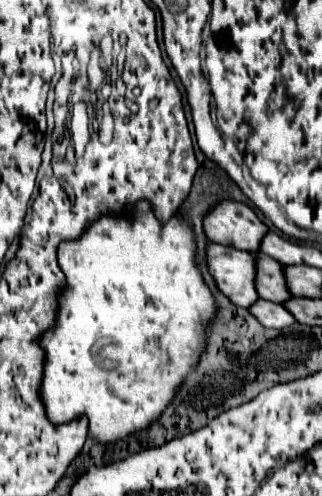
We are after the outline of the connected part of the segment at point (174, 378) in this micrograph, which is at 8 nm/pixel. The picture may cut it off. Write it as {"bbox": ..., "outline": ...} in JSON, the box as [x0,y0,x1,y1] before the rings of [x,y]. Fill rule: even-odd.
{"bbox":[42,202,216,442],"outline":[[[140,202],[138,206],[134,206],[130,210],[128,218],[114,218],[114,216],[104,216],[98,222],[94,222],[78,240],[72,242],[62,242],[58,246],[58,264],[62,268],[62,272],[66,274],[66,290],[60,296],[60,308],[58,308],[58,318],[56,318],[56,326],[52,330],[48,330],[42,338],[42,348],[46,350],[46,364],[44,364],[44,390],[42,390],[42,400],[46,406],[46,414],[54,424],[60,422],[70,422],[82,414],[88,416],[90,420],[90,436],[94,436],[98,442],[116,442],[118,438],[124,438],[136,430],[144,430],[150,426],[152,420],[156,420],[162,410],[166,408],[166,404],[172,400],[174,396],[174,388],[182,382],[182,378],[188,374],[188,370],[192,368],[192,364],[196,362],[202,344],[204,344],[204,328],[208,326],[208,322],[214,318],[216,314],[216,306],[214,306],[214,298],[210,294],[210,290],[204,286],[202,282],[202,274],[194,264],[194,234],[190,230],[190,226],[180,218],[180,214],[176,214],[170,222],[160,224],[152,212],[152,208],[146,202]],[[100,360],[110,360],[112,366],[104,368],[100,364]]]}

